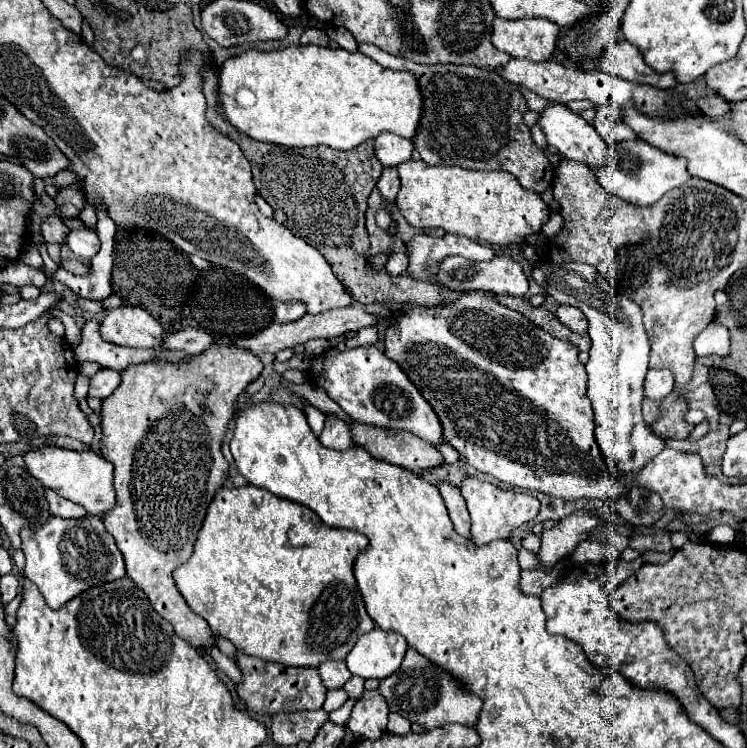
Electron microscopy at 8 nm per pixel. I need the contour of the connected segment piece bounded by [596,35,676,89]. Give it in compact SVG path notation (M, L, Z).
M620 35L620 43L610 43L604 49L604 55L600 57L600 63L596 63L600 71L606 71L610 75L618 75L622 79L630 79L634 83L644 83L660 89L674 89L676 87L676 77L672 73L662 73L658 75L648 67L640 55L640 51L628 43Z

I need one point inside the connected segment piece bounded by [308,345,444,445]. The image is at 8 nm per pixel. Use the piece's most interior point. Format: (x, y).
(372, 389)

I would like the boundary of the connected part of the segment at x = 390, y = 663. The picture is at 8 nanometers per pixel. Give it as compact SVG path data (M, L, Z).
M376 627L356 641L346 657L346 665L356 677L384 679L398 671L406 649L406 639L400 633Z

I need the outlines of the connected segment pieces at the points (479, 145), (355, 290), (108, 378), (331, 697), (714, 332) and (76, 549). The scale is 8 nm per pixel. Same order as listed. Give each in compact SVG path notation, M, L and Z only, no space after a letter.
M360 43L358 51L372 57L382 67L408 69L418 77L424 95L424 113L414 145L428 165L508 171L524 189L532 189L538 195L552 187L554 167L544 149L532 141L532 133L524 123L528 105L518 87L514 87L512 103L512 83L506 83L494 71L472 65L420 65L384 53L370 43Z
M206 65L206 73L202 73L202 79L202 91L210 105L208 121L242 147L242 153L252 165L252 177L258 193L274 207L274 219L288 227L294 235L302 237L314 249L318 249L320 255L332 265L338 281L350 291L356 301L382 303L392 313L396 313L404 305L438 307L460 299L460 291L440 289L438 285L416 281L410 275L400 275L392 279L386 271L366 269L366 253L370 249L368 233L364 227L366 201L382 175L382 165L374 155L372 139L360 143L360 147L354 147L352 151L336 151L324 145L308 149L284 149L280 145L248 139L248 135L236 131L236 127L232 127L220 115L218 67Z
M100 369L96 375L90 377L90 397L98 397L98 399L106 399L114 393L114 389L120 383L120 373L112 371L112 369Z
M334 689L334 691L328 691L328 695L326 695L326 703L324 703L324 711L334 711L334 709L338 709L338 707L342 707L344 705L344 701L348 699L348 693L344 691L344 689Z
M712 321L694 341L696 355L716 355L716 357L728 357L730 351L730 335L728 329Z
M88 515L84 519L60 519L52 517L40 529L22 529L22 551L26 555L24 575L30 579L46 603L52 609L60 609L64 603L80 595L82 591L116 581L126 575L122 553L118 551L114 537L104 529L100 517Z

